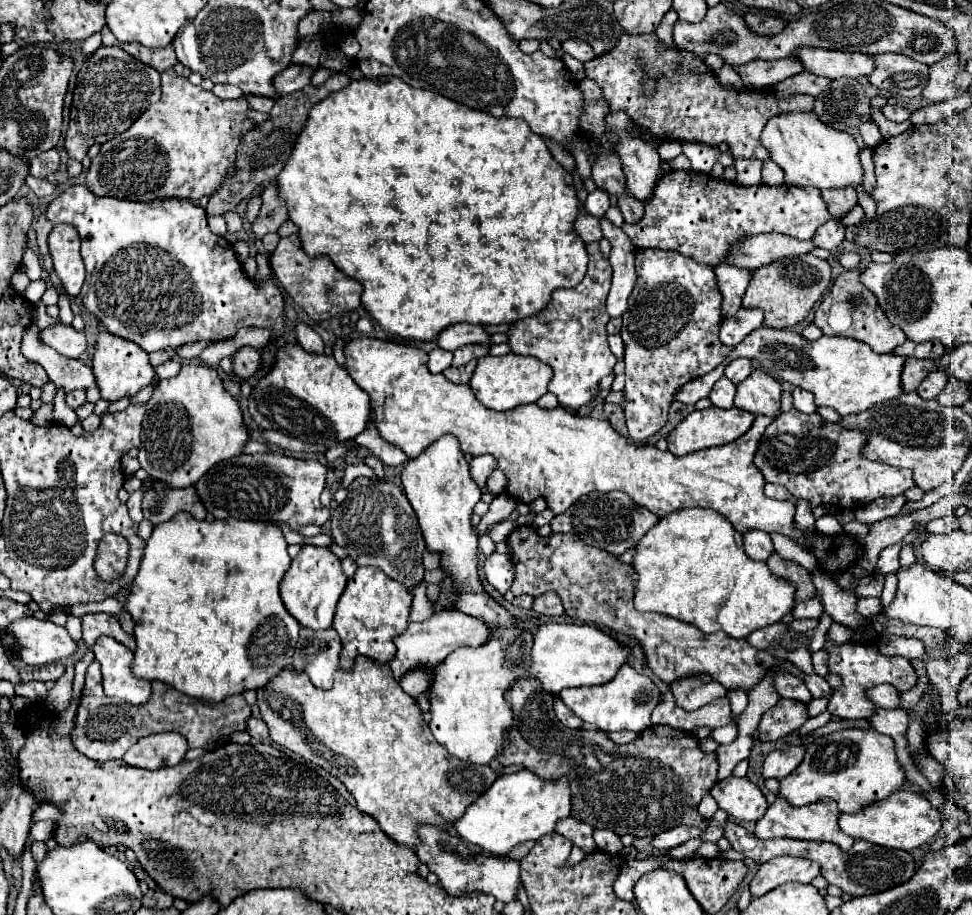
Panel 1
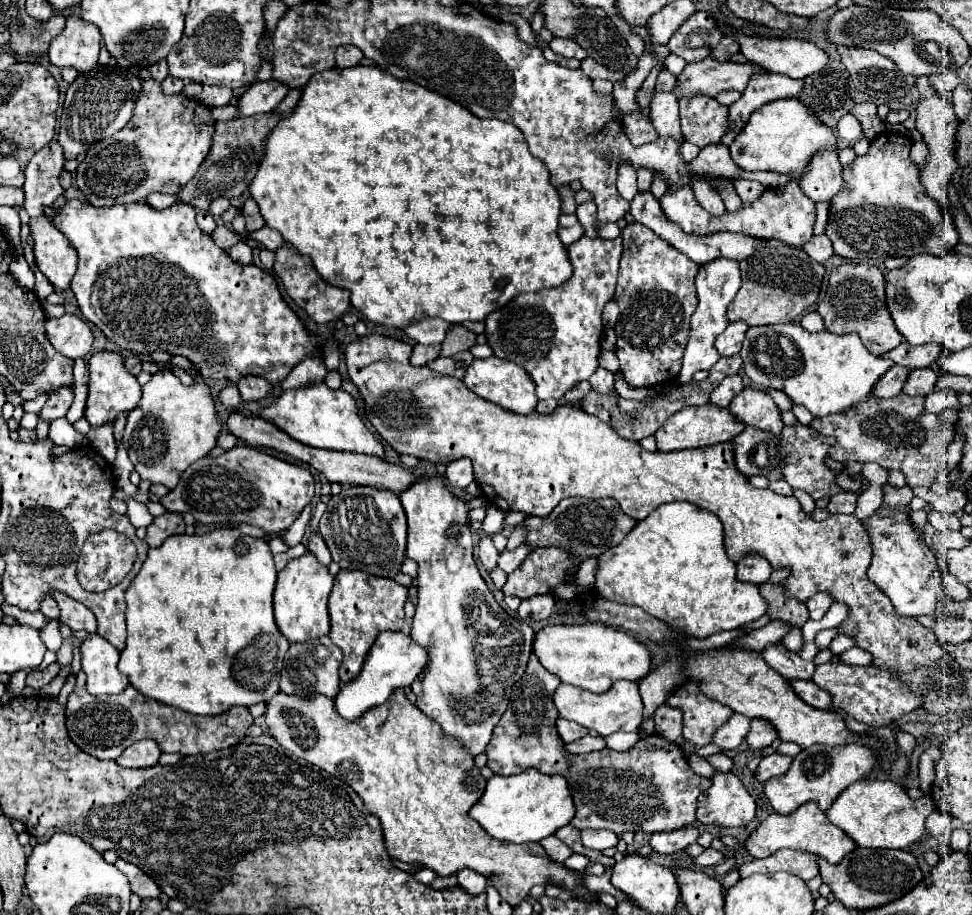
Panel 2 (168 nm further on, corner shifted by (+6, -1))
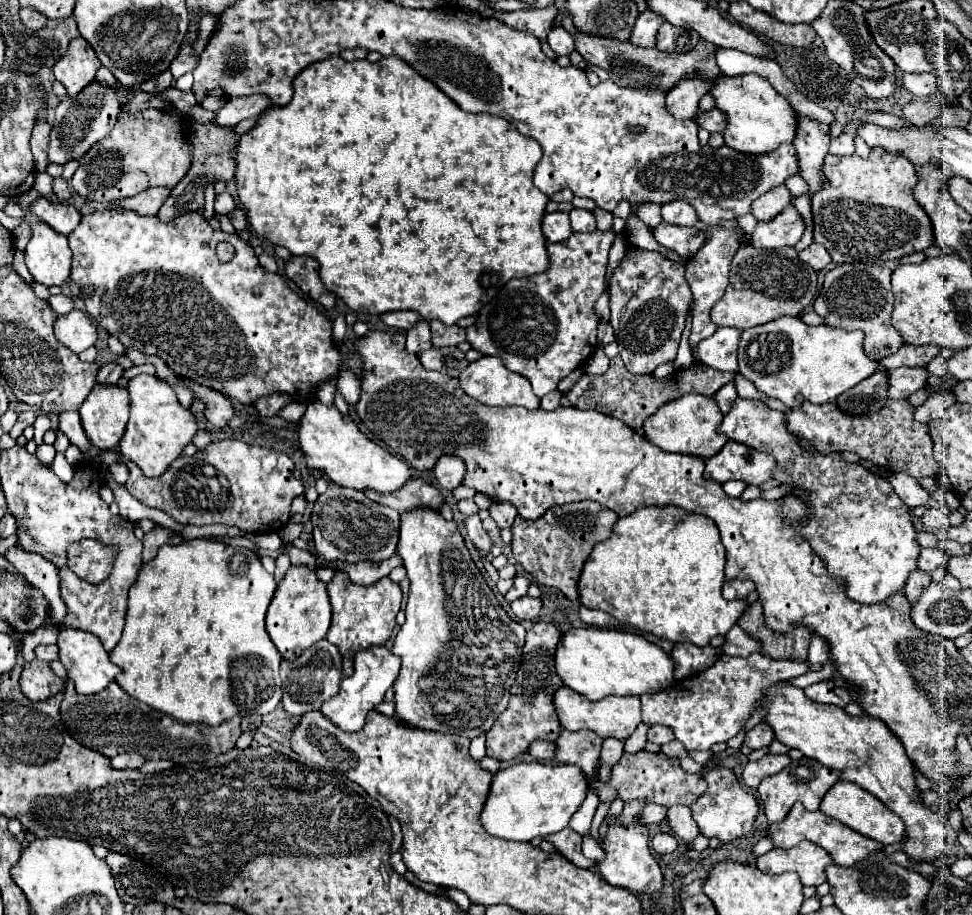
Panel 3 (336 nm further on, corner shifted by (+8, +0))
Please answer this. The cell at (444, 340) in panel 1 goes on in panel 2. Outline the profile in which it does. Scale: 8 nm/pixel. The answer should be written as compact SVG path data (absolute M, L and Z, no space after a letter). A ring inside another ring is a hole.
M420 319L416 323L410 323L404 333L414 339L416 343L422 343L422 345L432 345L432 343L442 343L444 341L444 335L448 331L448 323L444 323L442 319Z

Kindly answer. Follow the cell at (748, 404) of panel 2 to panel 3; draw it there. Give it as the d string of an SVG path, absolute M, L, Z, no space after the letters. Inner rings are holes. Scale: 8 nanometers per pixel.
M736 398L730 412L724 414L720 430L730 440L742 442L750 448L756 448L756 450L762 450L762 452L774 456L774 460L778 464L774 468L776 482L780 482L782 486L794 484L794 486L800 486L806 492L810 492L806 506L812 508L814 514L808 516L808 522L802 524L802 528L798 532L812 544L814 552L824 558L828 572L834 578L842 578L848 582L846 594L852 600L858 600L864 604L886 602L890 596L894 596L906 588L908 576L918 568L918 554L922 548L918 546L918 540L916 540L916 528L912 522L914 516L906 504L900 506L900 498L888 480L872 474L862 464L844 462L838 452L820 454L820 452L802 450L798 446L798 438L794 434L790 434L790 430L786 430L784 414L768 408L760 400Z

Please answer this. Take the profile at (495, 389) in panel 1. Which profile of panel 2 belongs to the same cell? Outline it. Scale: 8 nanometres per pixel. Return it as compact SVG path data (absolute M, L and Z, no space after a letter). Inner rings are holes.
M498 357L474 359L466 371L464 383L478 397L492 401L496 405L502 405L504 409L514 413L532 413L538 403L534 393L534 383L532 379L528 379L528 373L524 373L522 367L516 367L516 363L508 363L506 359L498 359Z

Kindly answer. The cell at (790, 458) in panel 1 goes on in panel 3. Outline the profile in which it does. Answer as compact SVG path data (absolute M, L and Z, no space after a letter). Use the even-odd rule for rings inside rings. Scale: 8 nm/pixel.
M726 442L724 448L706 460L704 476L720 484L728 480L744 480L746 484L764 484L772 478L774 458L740 442Z

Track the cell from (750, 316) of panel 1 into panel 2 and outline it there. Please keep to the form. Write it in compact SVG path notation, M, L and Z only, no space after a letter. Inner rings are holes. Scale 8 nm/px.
M730 323L726 327L726 331L716 337L714 347L718 349L720 357L732 357L732 355L740 353L740 347L742 347L746 329L748 329L746 323Z

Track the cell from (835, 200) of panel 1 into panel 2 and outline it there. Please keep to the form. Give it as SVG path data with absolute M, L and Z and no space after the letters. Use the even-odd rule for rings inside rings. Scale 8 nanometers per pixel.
M836 149L818 151L798 179L800 189L812 201L830 201L842 187L842 165Z

